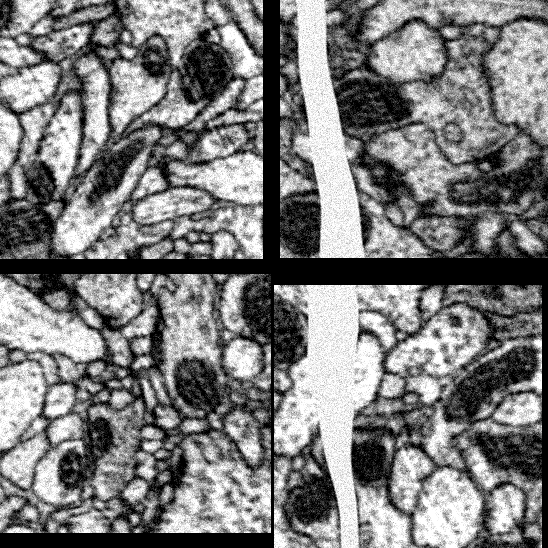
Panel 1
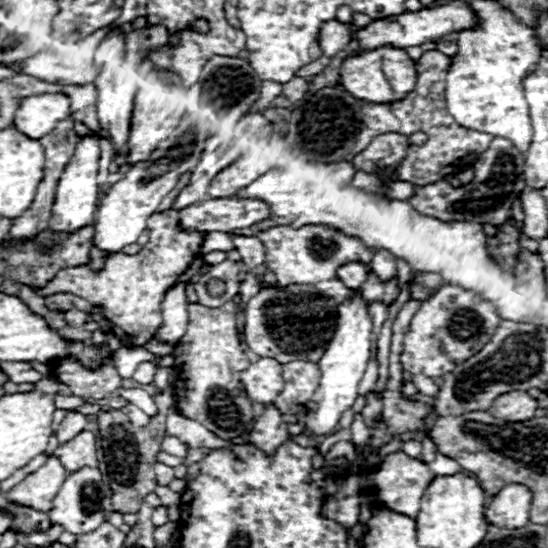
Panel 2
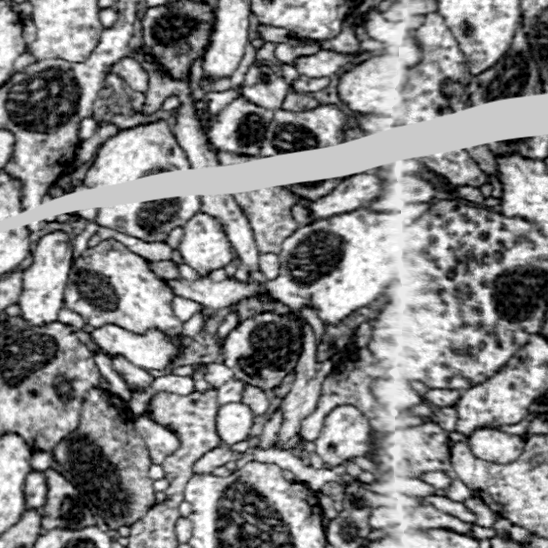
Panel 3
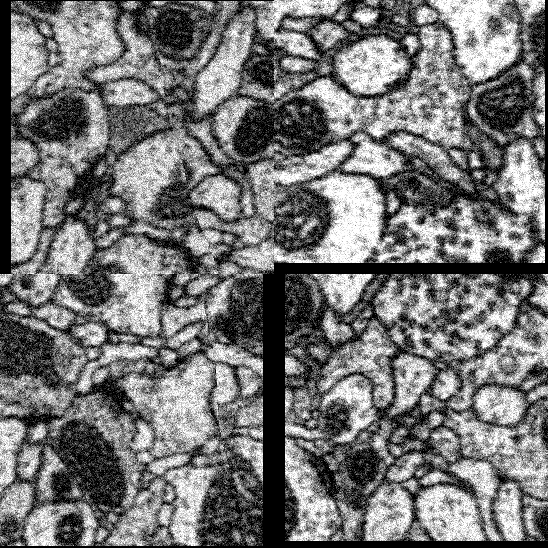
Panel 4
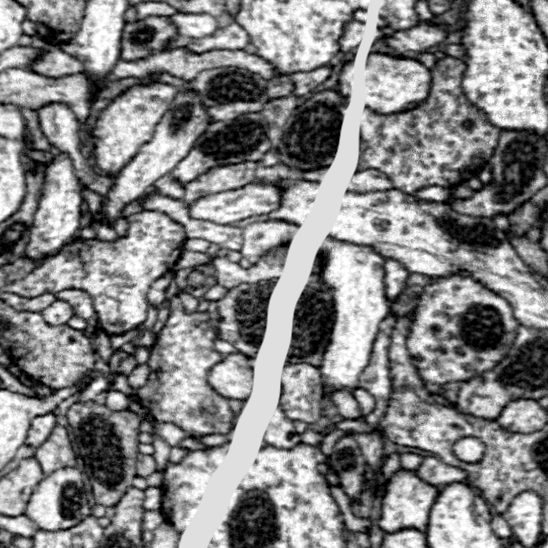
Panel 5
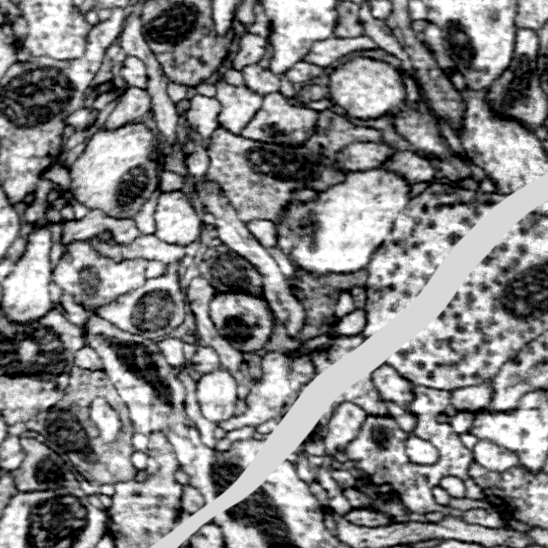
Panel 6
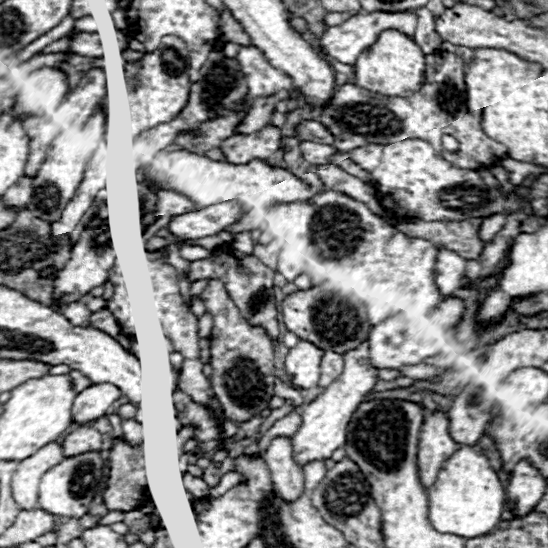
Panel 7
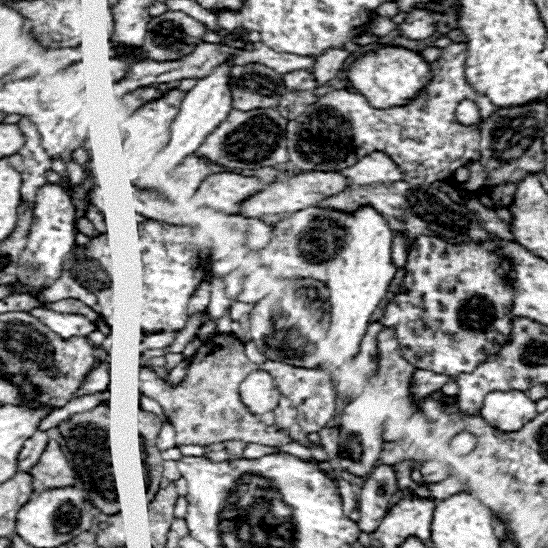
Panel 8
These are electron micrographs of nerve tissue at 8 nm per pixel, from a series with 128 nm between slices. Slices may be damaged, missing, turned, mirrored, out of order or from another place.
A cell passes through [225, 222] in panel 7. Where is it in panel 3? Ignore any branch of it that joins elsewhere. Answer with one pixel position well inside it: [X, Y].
[356, 192]

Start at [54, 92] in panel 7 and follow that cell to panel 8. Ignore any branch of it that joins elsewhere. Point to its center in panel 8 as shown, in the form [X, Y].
[4, 141]

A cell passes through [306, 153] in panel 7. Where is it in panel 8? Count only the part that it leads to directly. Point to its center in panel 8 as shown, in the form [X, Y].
[379, 168]

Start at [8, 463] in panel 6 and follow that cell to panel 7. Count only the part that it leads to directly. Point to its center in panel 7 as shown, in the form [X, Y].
[92, 403]

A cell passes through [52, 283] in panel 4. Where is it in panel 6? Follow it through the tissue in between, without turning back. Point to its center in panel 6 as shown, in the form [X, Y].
[26, 295]

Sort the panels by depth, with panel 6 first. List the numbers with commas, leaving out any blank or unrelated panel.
6, 3, 4, 8, 5, 2, 1, 7

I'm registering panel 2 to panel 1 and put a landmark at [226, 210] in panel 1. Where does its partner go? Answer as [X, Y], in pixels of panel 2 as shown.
[258, 226]

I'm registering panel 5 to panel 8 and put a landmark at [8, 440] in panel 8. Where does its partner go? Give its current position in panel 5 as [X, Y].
[6, 429]

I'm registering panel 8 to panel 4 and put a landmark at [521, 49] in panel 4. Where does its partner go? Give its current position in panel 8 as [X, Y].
[547, 65]

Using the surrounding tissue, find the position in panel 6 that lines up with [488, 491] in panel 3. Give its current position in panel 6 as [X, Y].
[494, 488]

